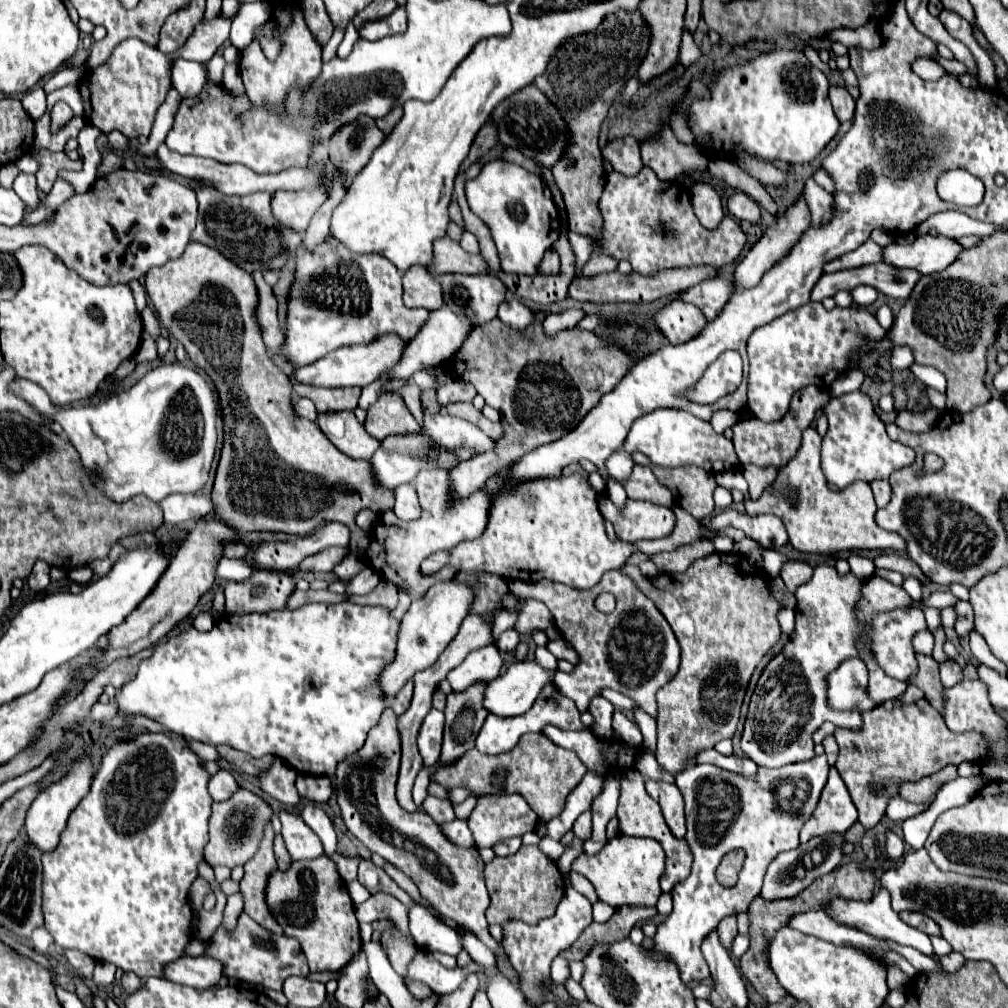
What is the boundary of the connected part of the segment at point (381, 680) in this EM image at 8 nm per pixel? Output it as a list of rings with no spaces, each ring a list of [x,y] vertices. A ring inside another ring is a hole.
[[[456,580],[450,582],[438,582],[434,584],[420,600],[412,602],[408,612],[400,620],[400,632],[398,632],[398,646],[396,656],[392,662],[384,666],[380,676],[376,678],[376,684],[380,684],[380,690],[384,692],[384,698],[390,700],[396,696],[396,692],[420,670],[430,668],[432,662],[444,652],[444,648],[450,644],[450,640],[456,636],[460,622],[468,614],[468,606],[474,600],[474,592]]]

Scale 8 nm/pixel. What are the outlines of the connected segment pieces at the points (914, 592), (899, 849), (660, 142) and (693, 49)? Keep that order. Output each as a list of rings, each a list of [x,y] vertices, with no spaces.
[[[910,576],[905,577],[902,587],[908,592],[913,600],[920,600],[922,598],[922,584],[916,578]]]
[[[888,832],[886,836],[886,850],[890,860],[900,860],[904,856],[904,840],[898,838],[894,832]]]
[[[664,124],[658,134],[650,136],[640,146],[644,166],[650,166],[660,180],[676,180],[686,172],[706,170],[708,166],[708,158],[694,146],[680,144],[668,124]]]
[[[685,29],[682,35],[682,44],[679,51],[679,60],[683,66],[696,62],[702,56],[702,52],[694,42],[693,35]]]

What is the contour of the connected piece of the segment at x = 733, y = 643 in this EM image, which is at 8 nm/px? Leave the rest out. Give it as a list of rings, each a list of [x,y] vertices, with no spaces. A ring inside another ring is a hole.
[[[714,552],[692,562],[682,574],[662,574],[658,578],[644,578],[638,566],[630,564],[622,566],[622,572],[656,602],[672,630],[676,630],[682,648],[678,674],[656,694],[656,760],[670,774],[678,774],[690,766],[696,752],[714,748],[718,740],[734,736],[750,676],[780,640],[778,612],[782,604],[774,598],[764,572],[740,554]]]

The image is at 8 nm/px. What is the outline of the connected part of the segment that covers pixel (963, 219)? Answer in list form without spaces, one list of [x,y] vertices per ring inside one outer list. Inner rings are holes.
[[[956,210],[938,212],[936,216],[930,216],[924,224],[920,224],[920,228],[916,228],[916,234],[924,234],[930,228],[936,228],[938,234],[956,236],[956,238],[970,236],[970,234],[976,234],[976,236],[992,236],[992,234],[996,234],[996,230],[1002,230],[1002,228],[996,228],[996,224],[976,222],[976,220],[972,220],[966,214],[956,212]]]

